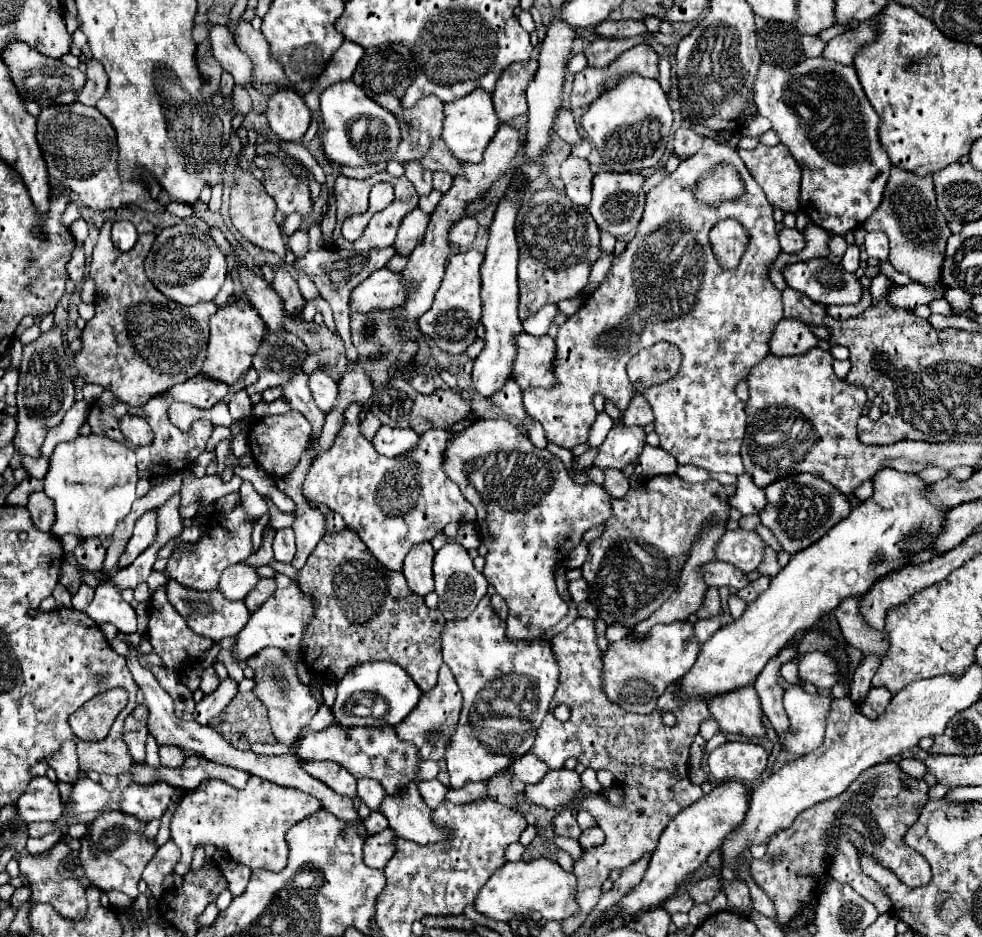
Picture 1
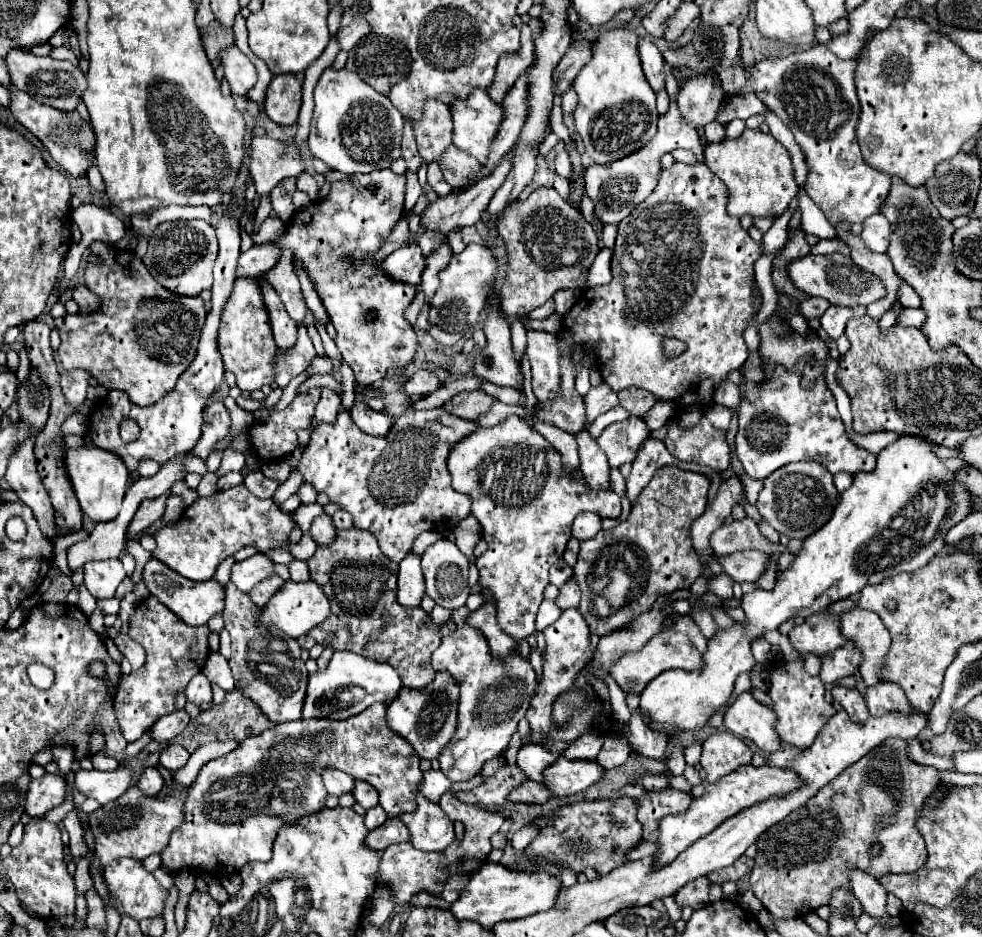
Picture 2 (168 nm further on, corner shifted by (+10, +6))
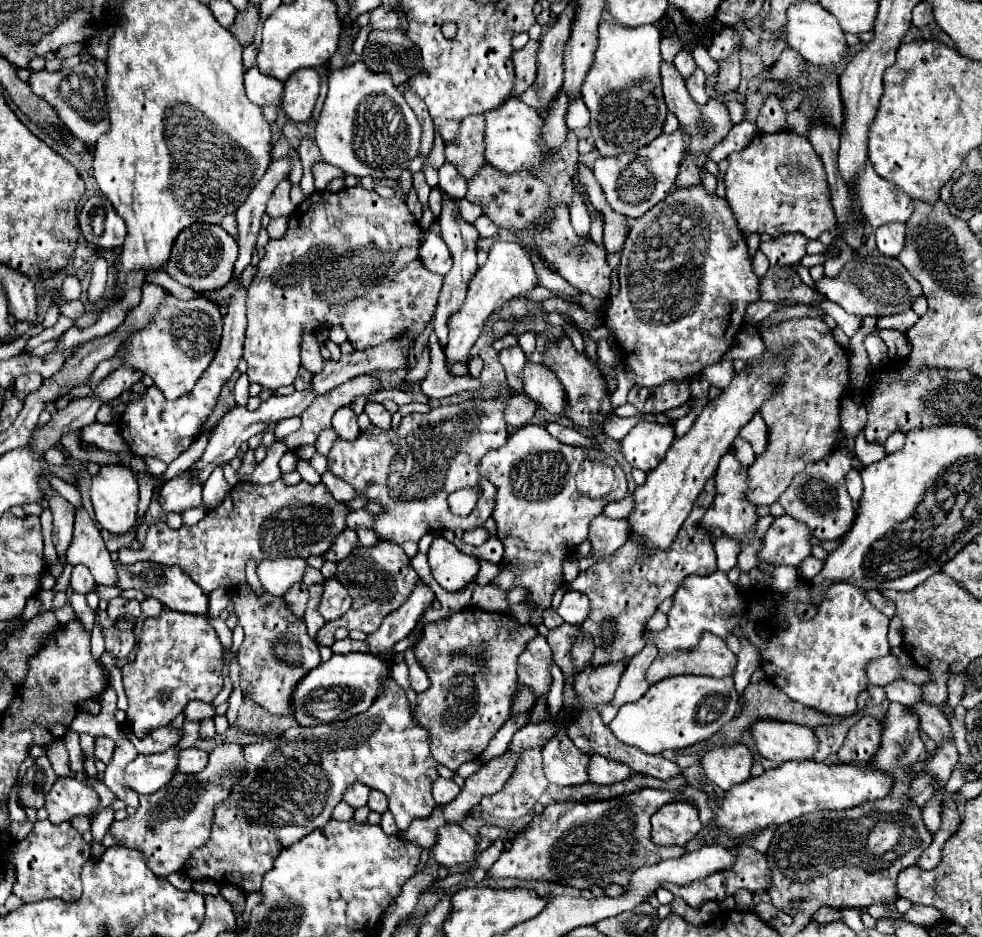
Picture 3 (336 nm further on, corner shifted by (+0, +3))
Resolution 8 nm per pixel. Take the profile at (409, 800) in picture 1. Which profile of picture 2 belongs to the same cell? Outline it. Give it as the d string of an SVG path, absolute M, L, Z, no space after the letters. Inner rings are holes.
M418 794L418 808L410 814L402 814L400 818L412 834L412 844L422 852L446 850L454 840L452 820L438 804L426 800L422 794Z

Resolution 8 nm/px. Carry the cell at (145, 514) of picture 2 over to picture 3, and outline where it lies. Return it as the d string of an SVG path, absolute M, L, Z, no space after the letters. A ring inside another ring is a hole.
M178 475L172 481L164 483L158 493L160 507L166 513L182 513L186 509L192 509L200 503L200 499L202 499L202 485L196 479L184 475Z

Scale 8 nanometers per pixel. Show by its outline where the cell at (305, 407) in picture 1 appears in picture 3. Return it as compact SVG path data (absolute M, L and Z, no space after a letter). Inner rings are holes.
M344 529L344 533L340 533L340 537L336 537L336 541L332 541L332 549L328 549L328 553L324 555L328 561L342 561L344 557L350 555L350 551L354 551L358 547L358 537L356 531Z

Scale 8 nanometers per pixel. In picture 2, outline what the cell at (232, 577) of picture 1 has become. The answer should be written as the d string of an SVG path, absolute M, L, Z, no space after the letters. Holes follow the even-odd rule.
M254 554L242 562L232 566L230 580L240 588L250 592L258 582L270 578L274 574L274 562L266 554Z

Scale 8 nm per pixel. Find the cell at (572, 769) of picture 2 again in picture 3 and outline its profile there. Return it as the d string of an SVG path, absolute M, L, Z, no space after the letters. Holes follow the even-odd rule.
M592 755L592 765L588 765L588 781L596 785L612 785L628 779L632 771L628 765L622 765L618 761L608 761L600 755Z

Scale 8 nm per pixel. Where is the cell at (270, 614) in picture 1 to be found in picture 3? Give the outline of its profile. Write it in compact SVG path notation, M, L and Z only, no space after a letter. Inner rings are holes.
M328 579L324 583L324 595L318 605L318 611L324 617L324 621L328 623L334 619L340 619L350 609L350 605L352 601L350 601L348 591L336 579Z

